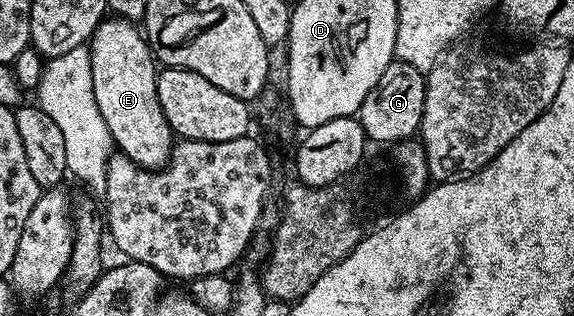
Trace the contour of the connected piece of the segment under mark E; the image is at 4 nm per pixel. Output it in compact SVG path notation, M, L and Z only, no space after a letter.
M107 17L92 33L89 50L93 65L93 97L97 97L97 109L101 109L105 125L109 125L112 144L139 167L166 167L171 157L173 132L169 121L165 121L165 113L157 97L157 60L151 54L151 46L147 44L144 32L134 22L122 17Z

